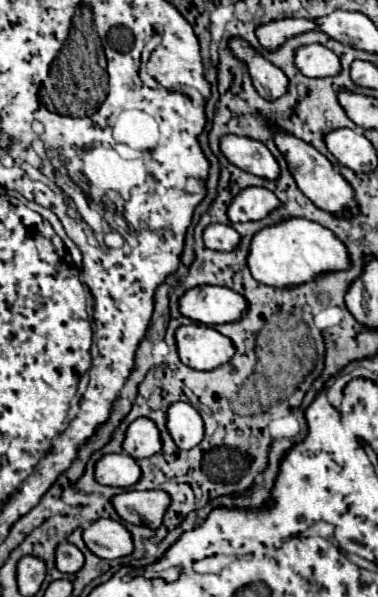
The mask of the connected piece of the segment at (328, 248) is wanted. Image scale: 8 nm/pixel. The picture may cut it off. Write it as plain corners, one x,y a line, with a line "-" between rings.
289,217
275,225
267,225
253,235
247,265
259,283
271,287
287,287
313,281
319,273
325,271
347,269
349,255
345,245
329,229
303,217

